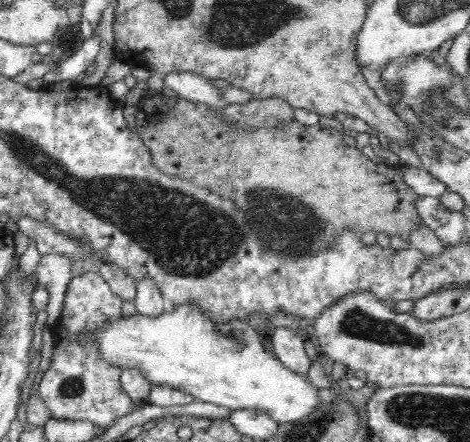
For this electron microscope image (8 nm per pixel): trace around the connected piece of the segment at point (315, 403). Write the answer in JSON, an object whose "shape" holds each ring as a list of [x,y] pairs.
{"shape":[[[189,304],[168,309],[156,318],[143,317],[139,313],[130,318],[125,317],[105,326],[104,333],[99,344],[105,359],[123,368],[129,365],[138,367],[152,383],[164,383],[205,403],[214,403],[232,410],[252,408],[265,412],[278,424],[308,418],[316,414],[323,403],[319,397],[320,389],[309,382],[307,374],[285,367],[271,352],[267,352],[262,345],[264,335],[249,322],[235,320],[224,326],[215,326]]]}

